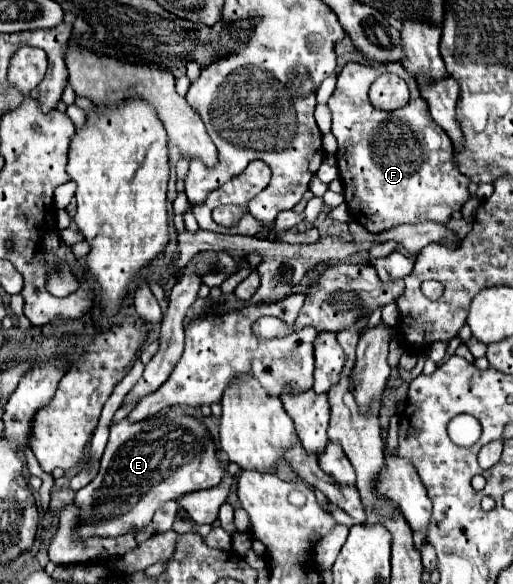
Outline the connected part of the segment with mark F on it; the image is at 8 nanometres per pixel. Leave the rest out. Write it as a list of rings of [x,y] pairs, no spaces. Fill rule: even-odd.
[[[349,62],[343,72],[337,76],[337,88],[329,98],[329,110],[333,114],[333,128],[339,148],[335,152],[337,158],[337,170],[339,178],[345,188],[345,202],[351,212],[351,216],[369,232],[379,234],[383,230],[391,230],[401,224],[411,222],[447,222],[455,210],[459,210],[469,200],[469,178],[459,174],[459,170],[453,164],[453,142],[441,130],[429,110],[427,102],[421,98],[417,90],[417,82],[399,62],[379,64],[379,66],[365,66],[357,62]],[[383,72],[393,72],[401,76],[411,92],[409,104],[405,108],[397,108],[393,112],[379,110],[369,100],[369,86],[379,78]]]

